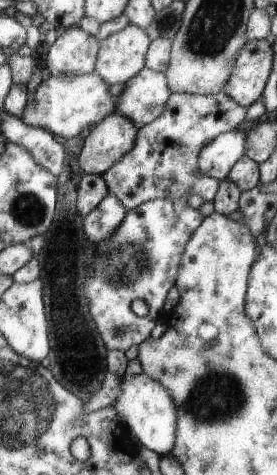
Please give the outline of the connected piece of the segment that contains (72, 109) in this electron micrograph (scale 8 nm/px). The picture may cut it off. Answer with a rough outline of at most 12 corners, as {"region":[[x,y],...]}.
{"region":[[97,73],[49,75],[21,121],[73,139],[116,111]]}

